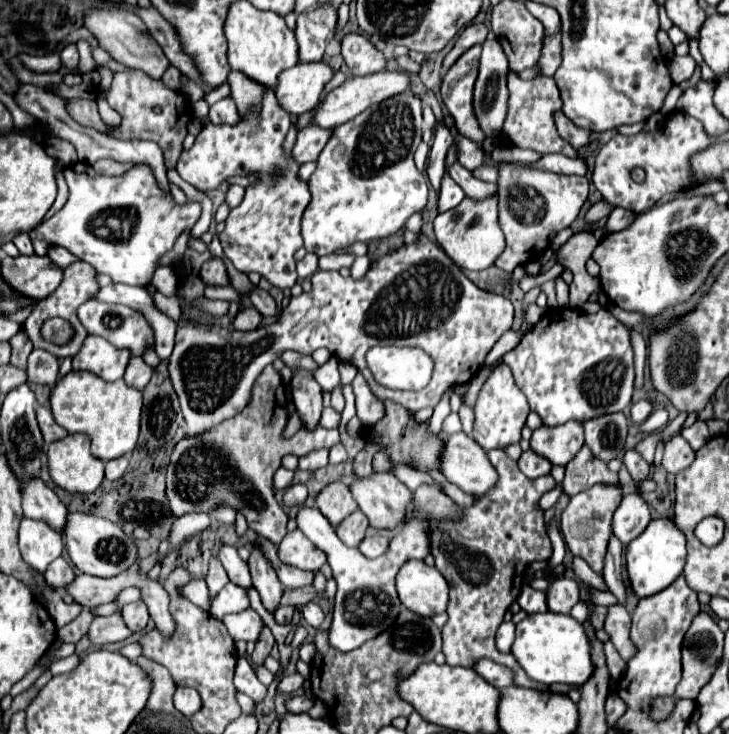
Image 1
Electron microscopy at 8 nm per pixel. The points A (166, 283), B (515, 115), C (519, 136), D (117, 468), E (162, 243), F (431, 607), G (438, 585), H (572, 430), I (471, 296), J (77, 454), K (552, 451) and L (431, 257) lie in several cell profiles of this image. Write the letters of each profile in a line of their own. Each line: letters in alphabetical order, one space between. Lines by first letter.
A
B C
D
E
F G
H K
I L
J

